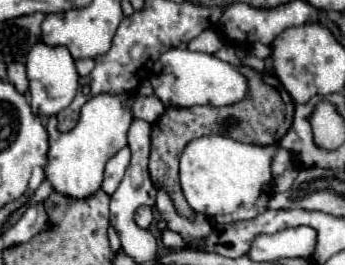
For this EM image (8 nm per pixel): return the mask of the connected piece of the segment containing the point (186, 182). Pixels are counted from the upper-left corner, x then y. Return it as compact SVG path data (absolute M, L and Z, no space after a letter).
M204 135L190 141L180 157L180 185L188 205L214 223L254 219L268 209L272 193L272 159L278 145L240 143L224 135Z

